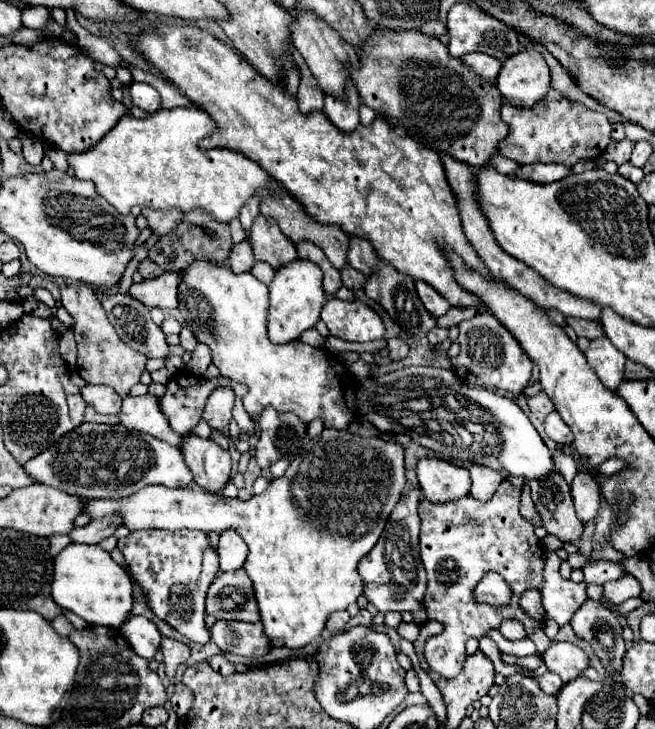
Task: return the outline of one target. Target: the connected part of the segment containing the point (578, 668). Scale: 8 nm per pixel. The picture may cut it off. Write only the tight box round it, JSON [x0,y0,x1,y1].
[542,641,590,683]

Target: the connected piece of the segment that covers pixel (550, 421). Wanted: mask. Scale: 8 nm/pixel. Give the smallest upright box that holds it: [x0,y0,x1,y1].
[544,411,572,445]

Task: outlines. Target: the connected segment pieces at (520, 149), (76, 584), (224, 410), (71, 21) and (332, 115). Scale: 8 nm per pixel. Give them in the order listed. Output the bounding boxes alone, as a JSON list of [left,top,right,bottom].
[[500,89,612,165],[52,543,132,627],[202,387,234,433],[66,9,126,65],[324,87,360,135]]

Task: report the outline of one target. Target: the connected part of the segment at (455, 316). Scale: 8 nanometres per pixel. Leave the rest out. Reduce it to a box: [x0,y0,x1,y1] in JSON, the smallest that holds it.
[436,307,476,329]

